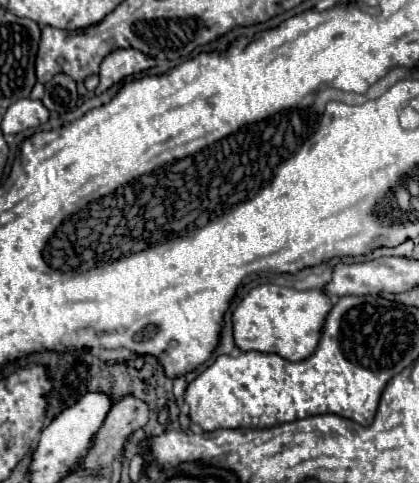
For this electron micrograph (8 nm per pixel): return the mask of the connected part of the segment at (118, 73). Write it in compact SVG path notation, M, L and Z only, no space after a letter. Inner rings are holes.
M119 49L111 55L105 57L105 61L101 63L101 83L95 89L95 95L105 93L109 87L113 87L115 83L123 81L129 75L137 75L145 69L155 67L155 59L143 55L137 49Z

